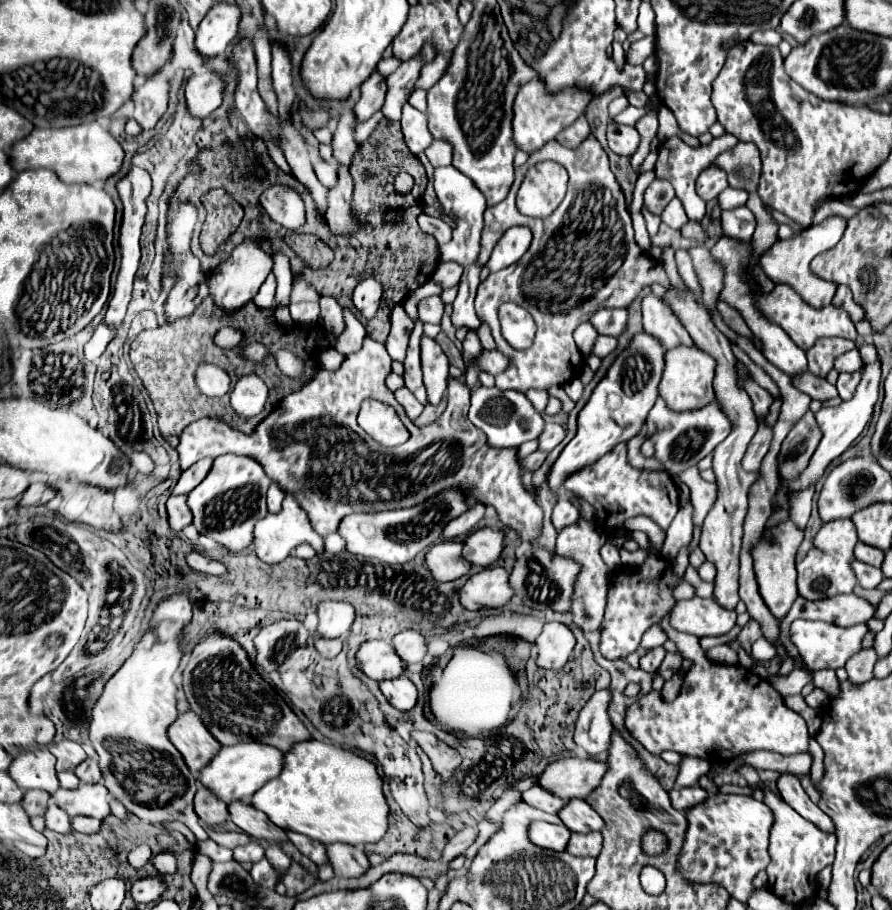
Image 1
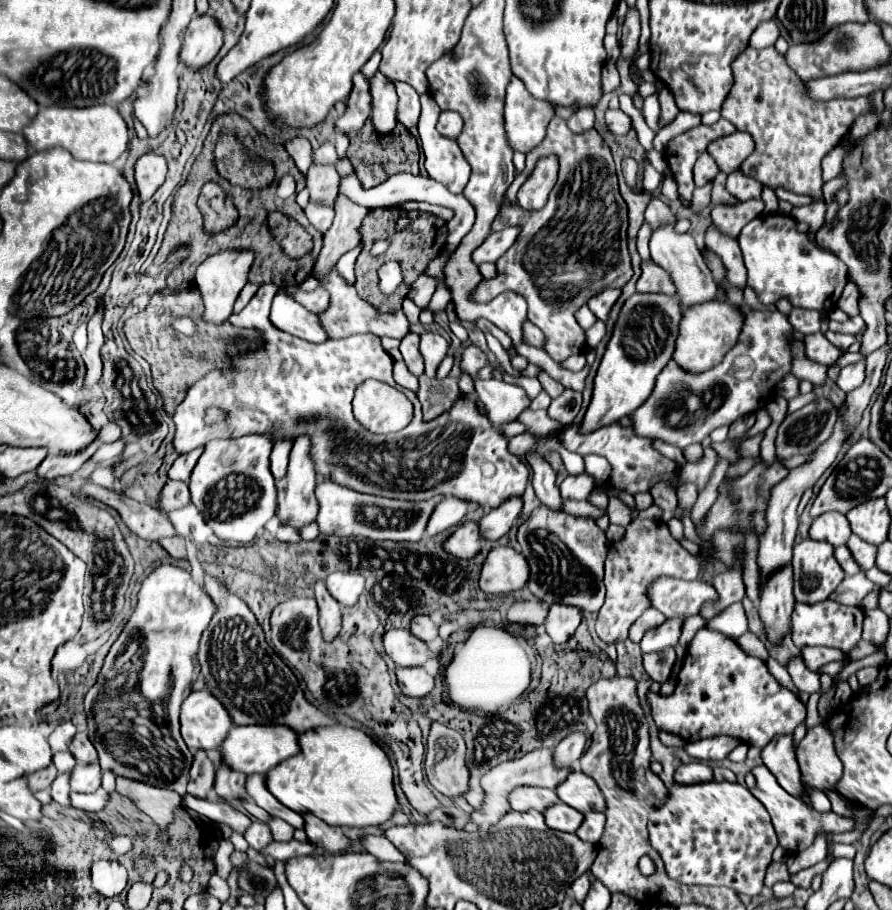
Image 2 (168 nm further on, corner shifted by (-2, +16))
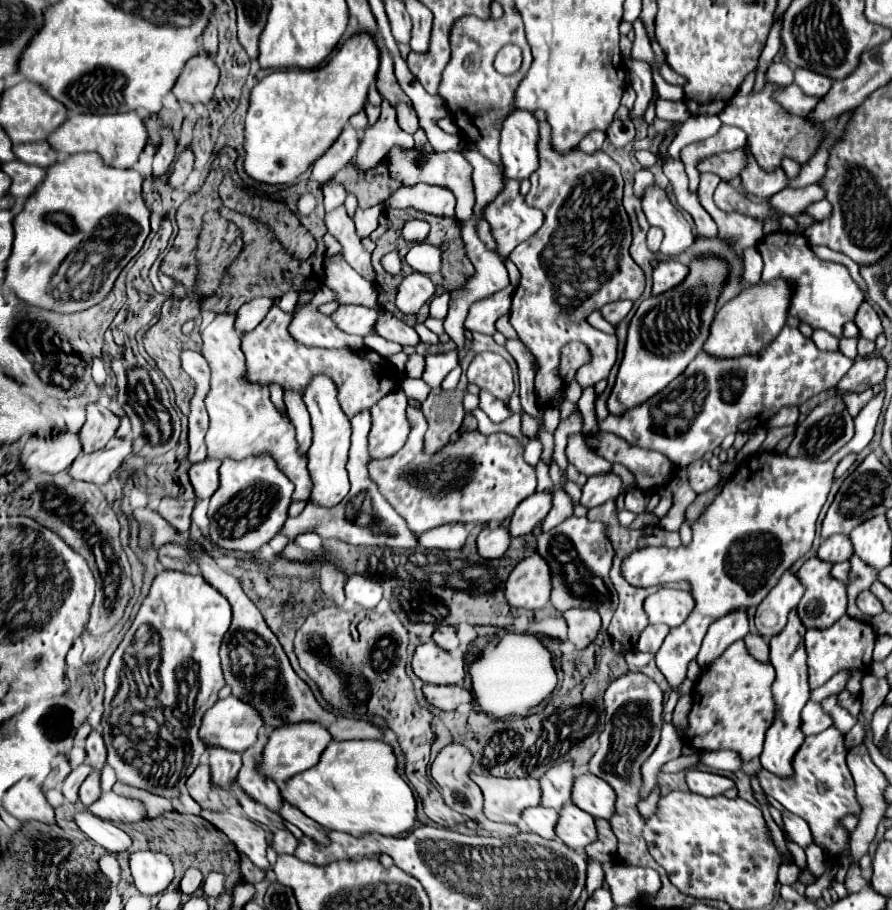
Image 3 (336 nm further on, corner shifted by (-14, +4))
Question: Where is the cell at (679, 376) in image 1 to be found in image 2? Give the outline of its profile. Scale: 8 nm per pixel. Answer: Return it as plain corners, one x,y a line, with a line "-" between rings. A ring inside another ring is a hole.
708,302
698,304
696,308
682,310
680,320
680,332
676,338
676,350
674,350
674,362
688,374
702,374
724,358
724,354
736,344
740,328
744,322
744,314
730,306
728,302

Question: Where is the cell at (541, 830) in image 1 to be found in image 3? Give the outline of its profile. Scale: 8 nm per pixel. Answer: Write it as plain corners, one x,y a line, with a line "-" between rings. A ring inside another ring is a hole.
568,802
560,810
560,820
556,824
556,836
572,850
584,850
596,840
594,818
580,810
576,804

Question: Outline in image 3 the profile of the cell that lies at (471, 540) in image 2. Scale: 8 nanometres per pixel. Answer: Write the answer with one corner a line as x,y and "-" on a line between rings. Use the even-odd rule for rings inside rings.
490,526
478,536
478,554
486,560
500,558
510,546
508,526

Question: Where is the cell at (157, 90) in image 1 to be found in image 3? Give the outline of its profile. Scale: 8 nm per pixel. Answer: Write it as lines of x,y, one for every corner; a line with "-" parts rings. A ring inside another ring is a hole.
164,130
162,132
162,144
160,144
160,148
154,156
154,164
152,164
152,176
154,178
160,178
170,170
174,154
176,154
176,140
172,138
170,130

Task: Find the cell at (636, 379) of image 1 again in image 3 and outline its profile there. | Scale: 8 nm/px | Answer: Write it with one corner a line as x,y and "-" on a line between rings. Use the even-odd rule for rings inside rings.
706,254
690,262
688,276
682,284
666,290
658,296
644,300
628,326
628,338
624,348
624,360
620,364
616,384
608,398
610,414
624,412
660,392
672,382
702,350
710,324
716,312
716,300
728,280
730,266
726,260

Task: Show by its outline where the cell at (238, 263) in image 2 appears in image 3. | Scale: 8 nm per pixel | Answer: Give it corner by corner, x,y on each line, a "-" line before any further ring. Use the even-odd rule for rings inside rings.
218,314
216,320
202,332
204,348
202,354
208,360
208,366
212,370
210,390
206,396
206,410
210,414
210,428
206,434
208,446
208,458
214,460
244,460
248,456
258,454
270,454
278,468
292,480
296,486
292,500
310,500
312,492
312,480
308,472
308,458
306,454
298,452
298,442
294,438
292,422
286,414
282,414
270,400
268,388
262,384
252,384
246,378
246,358
240,348
240,336
234,330
236,316
232,314

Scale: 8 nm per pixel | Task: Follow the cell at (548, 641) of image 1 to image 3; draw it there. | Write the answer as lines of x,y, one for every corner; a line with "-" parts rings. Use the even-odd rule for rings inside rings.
574,608
566,610
564,618
568,622
568,640
576,648
586,648
598,634
602,620
600,614
592,608

